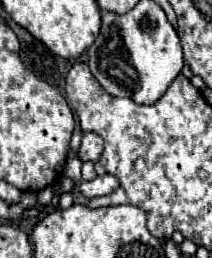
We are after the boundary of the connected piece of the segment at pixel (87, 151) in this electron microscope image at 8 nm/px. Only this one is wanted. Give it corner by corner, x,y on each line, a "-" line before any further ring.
88,132
88,134
84,134
84,138
82,138
82,146
80,146
80,150
78,150
78,158
80,158
82,162
86,162
86,160
96,162
96,160
100,158
102,150
104,150
102,138
100,138
98,134
94,134
94,132

